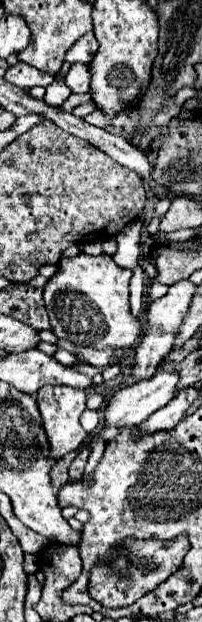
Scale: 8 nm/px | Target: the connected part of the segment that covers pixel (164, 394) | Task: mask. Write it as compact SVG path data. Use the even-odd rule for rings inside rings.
M156 371L150 379L120 387L108 403L108 427L122 429L124 425L140 425L154 411L176 397L178 381L180 377L172 371Z

